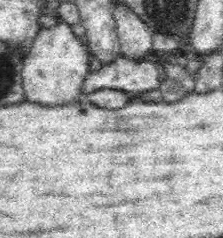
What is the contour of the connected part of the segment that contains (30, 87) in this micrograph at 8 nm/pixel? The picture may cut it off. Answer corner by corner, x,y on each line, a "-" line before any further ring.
63,20
56,27
52,25
43,27
34,39
34,45
26,59
22,62
21,78
23,81
23,92
25,101
28,103
40,104
44,107
66,107
74,103
80,103
86,99
86,77
88,70
88,50
83,38
72,34
70,26

